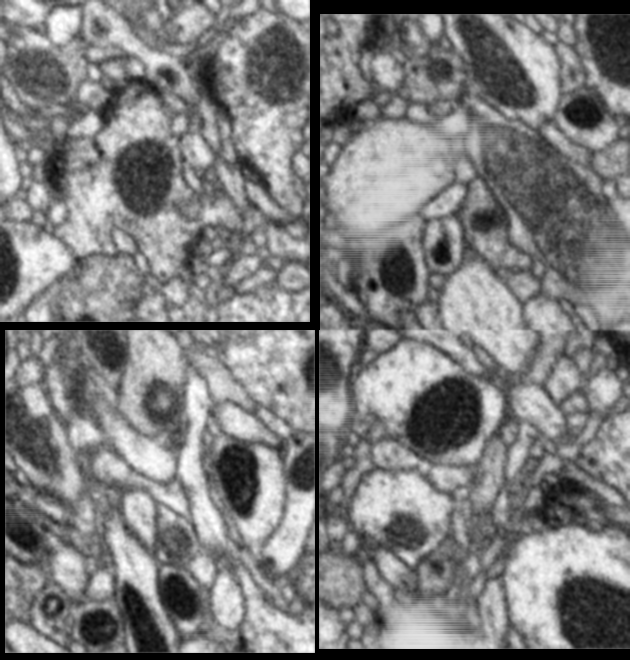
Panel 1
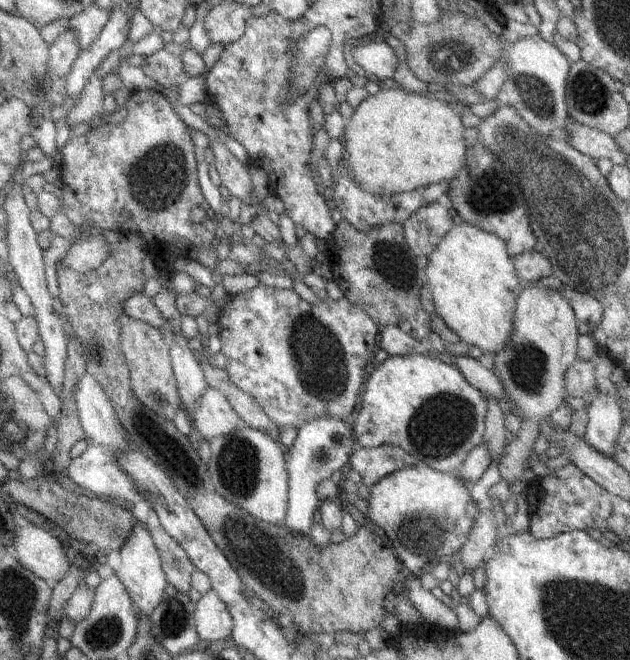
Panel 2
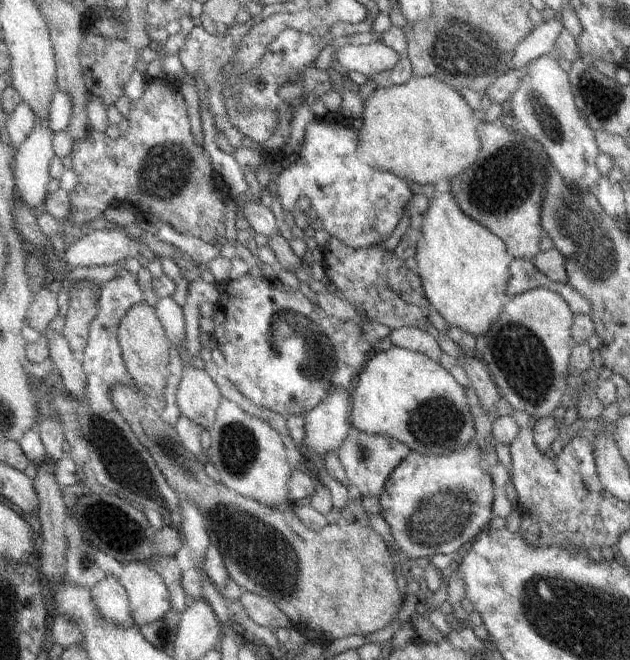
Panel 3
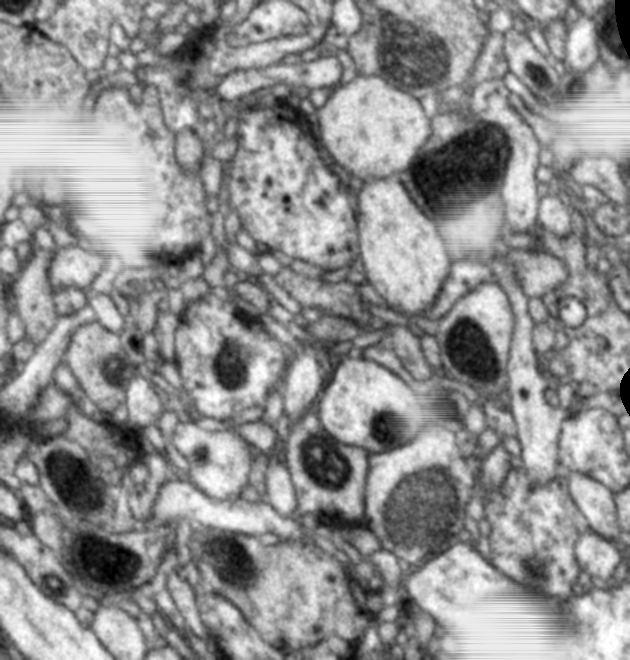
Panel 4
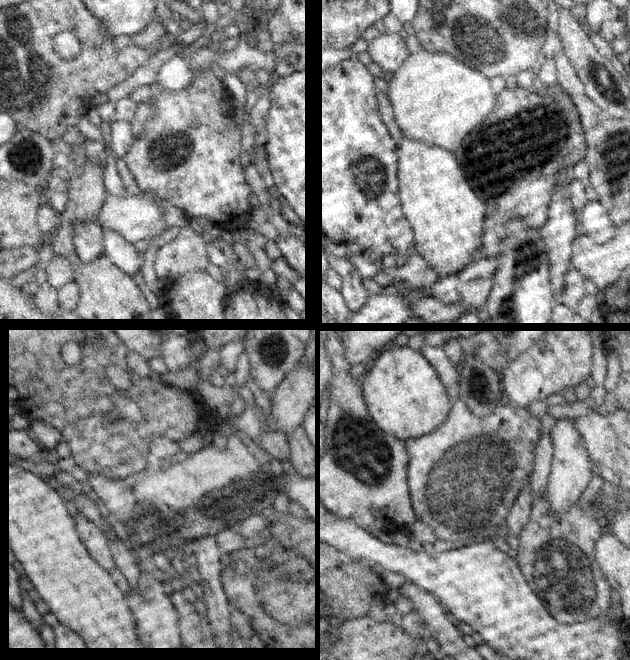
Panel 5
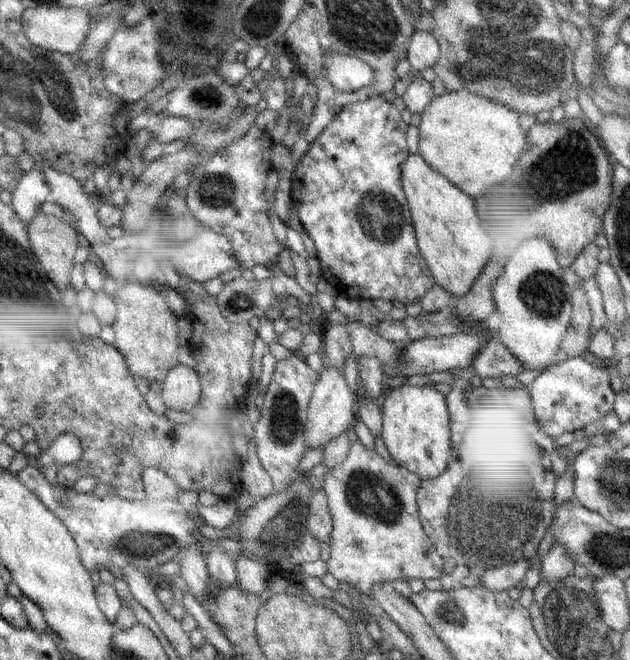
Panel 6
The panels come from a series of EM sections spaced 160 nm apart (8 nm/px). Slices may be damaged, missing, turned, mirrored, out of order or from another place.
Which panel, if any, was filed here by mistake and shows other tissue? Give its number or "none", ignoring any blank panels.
none

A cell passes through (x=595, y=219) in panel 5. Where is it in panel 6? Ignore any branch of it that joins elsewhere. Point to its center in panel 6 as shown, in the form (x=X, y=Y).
(x=614, y=310)

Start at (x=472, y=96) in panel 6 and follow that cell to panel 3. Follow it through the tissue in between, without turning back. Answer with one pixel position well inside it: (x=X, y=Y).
(x=423, y=131)

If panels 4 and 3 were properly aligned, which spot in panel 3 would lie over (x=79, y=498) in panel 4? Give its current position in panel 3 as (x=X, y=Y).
(x=113, y=470)

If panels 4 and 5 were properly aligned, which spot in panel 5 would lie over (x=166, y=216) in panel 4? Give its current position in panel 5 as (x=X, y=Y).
(x=206, y=183)

